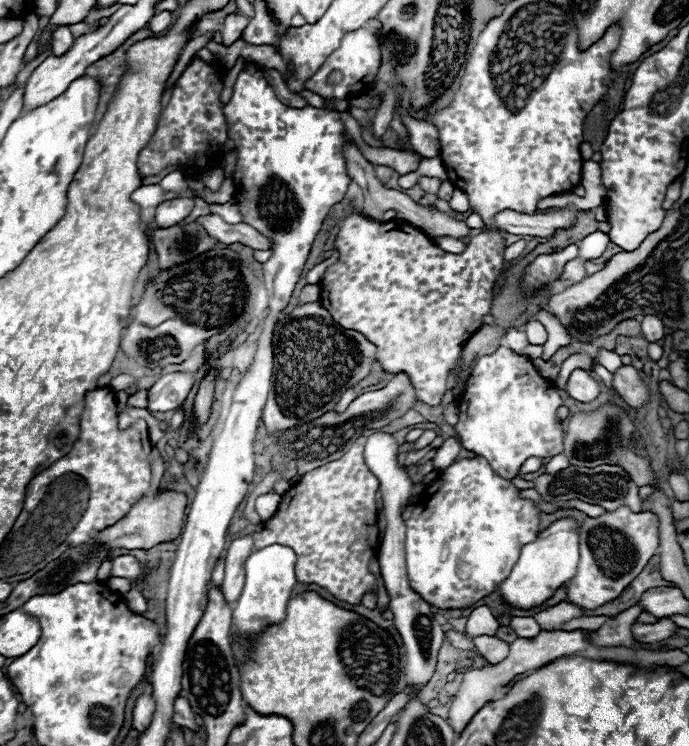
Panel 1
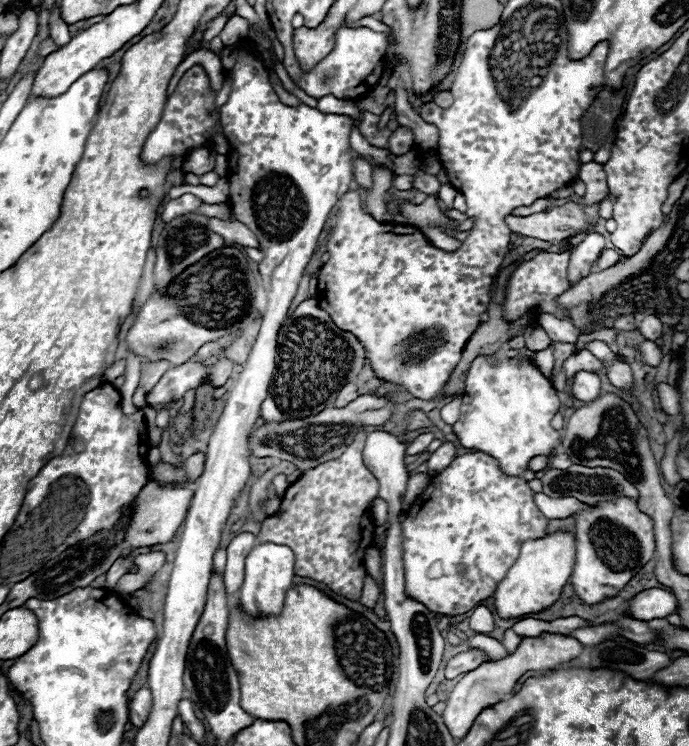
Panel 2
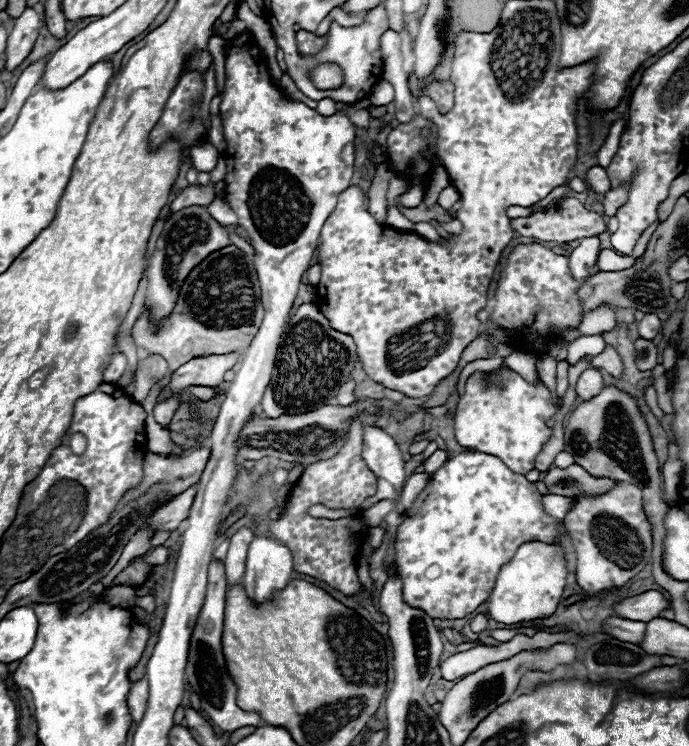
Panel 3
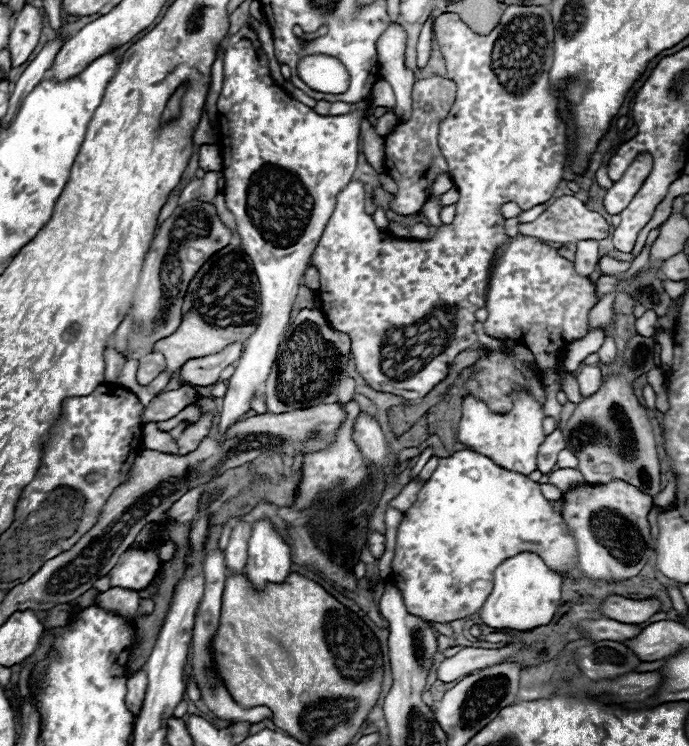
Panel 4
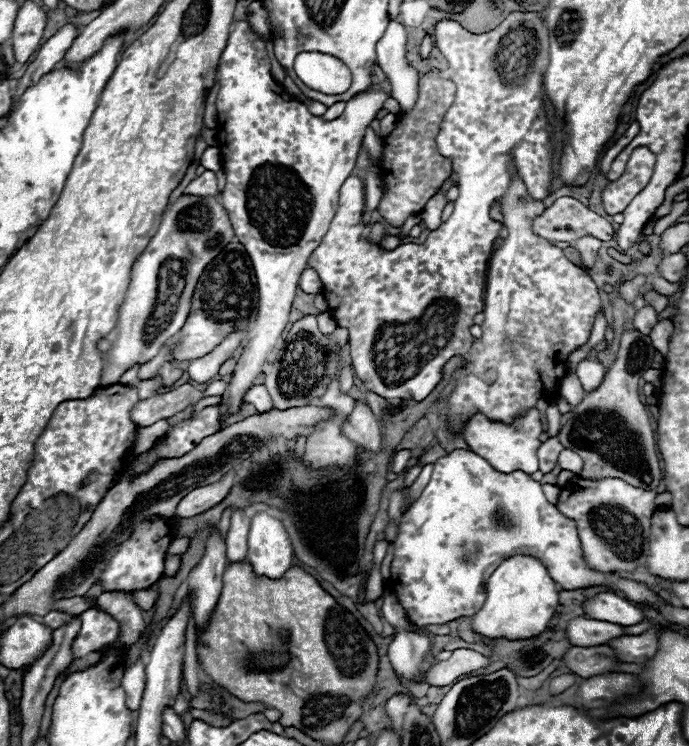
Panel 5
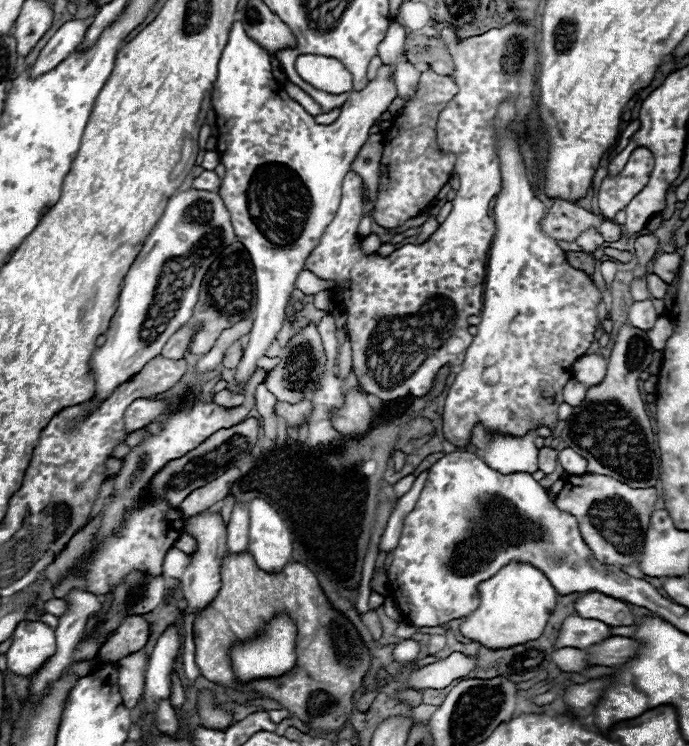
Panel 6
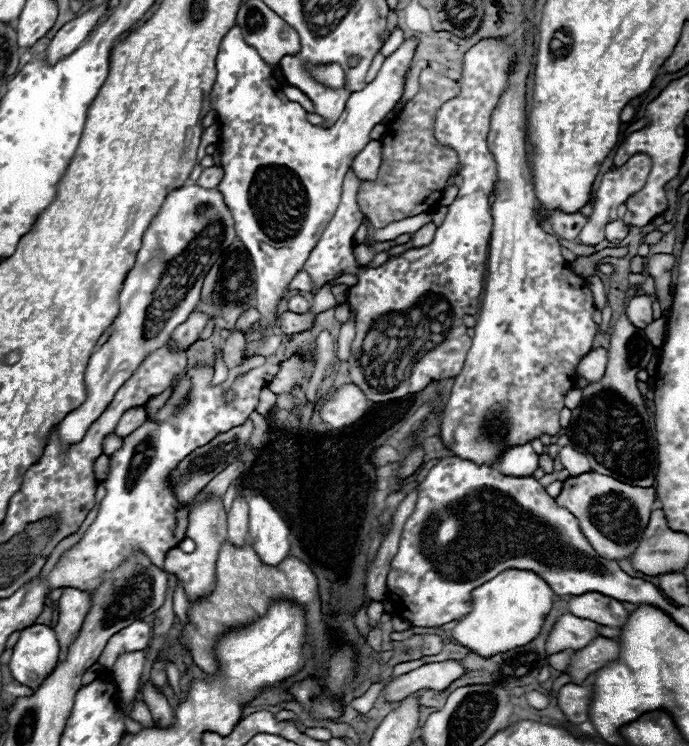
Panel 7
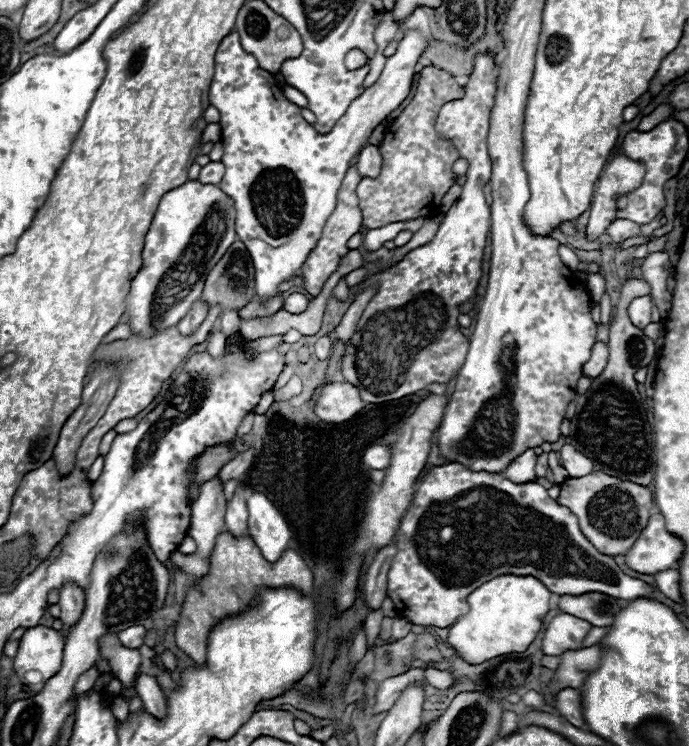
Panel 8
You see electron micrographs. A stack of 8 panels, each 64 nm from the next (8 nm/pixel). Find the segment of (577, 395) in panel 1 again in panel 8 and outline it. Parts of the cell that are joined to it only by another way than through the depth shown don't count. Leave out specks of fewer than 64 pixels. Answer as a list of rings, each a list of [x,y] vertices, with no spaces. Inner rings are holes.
[[[596,342],[588,364],[584,364],[584,376],[588,378],[600,376],[600,372],[606,368],[606,362],[608,362],[608,346],[604,342]]]

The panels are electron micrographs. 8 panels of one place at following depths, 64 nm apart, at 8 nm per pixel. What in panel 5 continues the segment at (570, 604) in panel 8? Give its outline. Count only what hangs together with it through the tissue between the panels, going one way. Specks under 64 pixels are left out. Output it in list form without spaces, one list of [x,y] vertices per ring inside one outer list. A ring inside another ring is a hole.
[[[612,592],[596,594],[594,598],[586,600],[582,604],[582,608],[584,608],[586,618],[604,620],[604,622],[620,624],[620,626],[638,624],[642,620],[642,614],[644,614],[644,610],[640,606],[636,606],[630,600],[616,596]]]

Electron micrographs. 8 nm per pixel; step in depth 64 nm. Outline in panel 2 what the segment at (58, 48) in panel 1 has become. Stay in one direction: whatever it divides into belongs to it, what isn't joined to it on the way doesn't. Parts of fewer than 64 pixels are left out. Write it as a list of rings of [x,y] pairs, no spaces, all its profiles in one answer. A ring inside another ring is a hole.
[[[58,6],[50,10],[50,38],[56,42],[58,48],[62,48],[64,44],[68,44],[68,40],[72,40],[68,32],[68,24],[62,20]]]

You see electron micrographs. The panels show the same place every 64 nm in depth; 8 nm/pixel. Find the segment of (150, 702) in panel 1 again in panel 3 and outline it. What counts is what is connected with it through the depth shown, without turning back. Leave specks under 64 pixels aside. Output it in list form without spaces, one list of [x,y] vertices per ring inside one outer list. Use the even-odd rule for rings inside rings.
[[[146,678],[130,682],[130,692],[126,696],[126,702],[132,714],[132,720],[140,722],[140,716],[144,716],[144,708],[148,702],[148,680]]]

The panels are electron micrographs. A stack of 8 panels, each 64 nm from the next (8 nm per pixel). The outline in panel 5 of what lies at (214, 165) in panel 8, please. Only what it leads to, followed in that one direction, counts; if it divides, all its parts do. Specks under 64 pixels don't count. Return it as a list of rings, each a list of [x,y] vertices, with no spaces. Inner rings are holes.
[[[206,170],[202,176],[194,178],[194,180],[186,186],[184,194],[194,194],[194,196],[216,196],[216,194],[218,194],[218,180],[216,180],[216,174],[210,172],[210,170]]]

